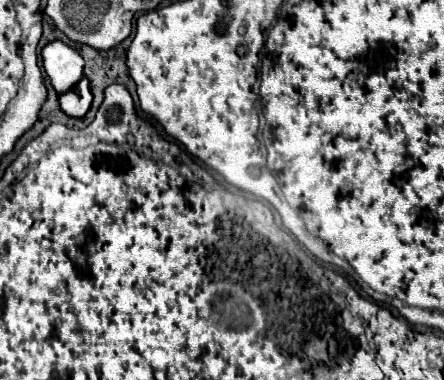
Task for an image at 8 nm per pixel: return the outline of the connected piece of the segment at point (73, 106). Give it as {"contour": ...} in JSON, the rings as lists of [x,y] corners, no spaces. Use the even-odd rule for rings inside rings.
{"contour":[[[82,78],[72,90],[68,90],[66,94],[62,94],[58,98],[60,110],[70,116],[70,118],[82,118],[90,104],[92,104],[92,92],[90,92],[90,84],[88,78]]]}

